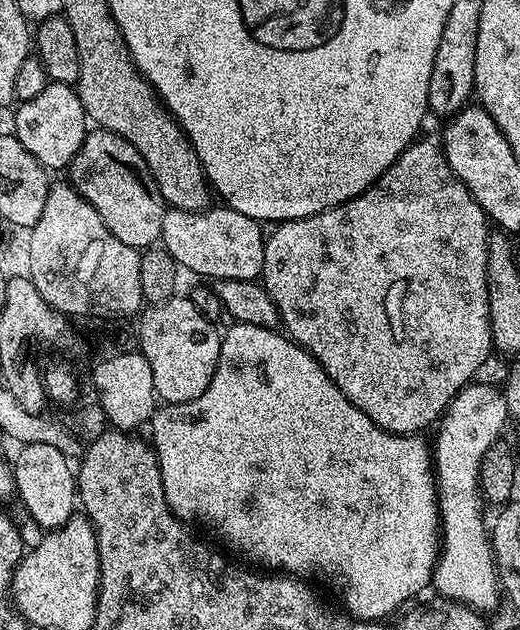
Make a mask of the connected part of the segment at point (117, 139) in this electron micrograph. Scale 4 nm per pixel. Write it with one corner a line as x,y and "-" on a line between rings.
93,127
84,137
78,154
74,154
66,175
76,193
86,198
94,210
98,210
98,218
106,222
106,230
110,230
118,242
145,250
160,240
162,218
166,211
164,199
142,154
138,154
138,150
134,150
126,138
105,128

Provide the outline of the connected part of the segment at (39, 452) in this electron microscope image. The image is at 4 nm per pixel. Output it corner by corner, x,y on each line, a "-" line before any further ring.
25,444
19,449
20,453
14,456
16,475
16,492
18,499
24,503
24,512
32,517
37,526
43,530
63,528
64,523
77,511
78,508
78,480
74,475
74,468
70,465
69,457
62,454
62,450
54,450
54,446
45,444

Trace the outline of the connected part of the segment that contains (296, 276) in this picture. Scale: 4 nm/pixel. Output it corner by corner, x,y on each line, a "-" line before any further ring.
425,138
417,139
408,145
408,148
401,154
394,163
387,168
386,171
378,179
376,183
368,187
365,192
358,194
350,202
334,206
330,210
322,210
313,216
307,216
301,220
286,220
275,225
273,232
267,233
264,241
264,270
262,273
262,283
264,289
270,294
270,298
274,302
274,306
278,308
280,315
280,323
283,331
292,339
292,341
300,347
305,348
307,352
315,358
316,361
326,370
328,377
334,382
334,386
338,386
338,390
342,390
342,394
346,394
346,398
350,398
350,402
354,402
354,406
358,406
358,410
362,410
362,414
366,414
366,418
370,418
370,422
374,422
382,430
393,432
399,436
411,436
413,434
423,433
423,428
431,429
433,425
439,421
448,409
450,401
457,396
464,388
473,383
476,371
483,366
488,360
488,355
493,355
492,347
492,331
490,330
490,306
488,305
488,287
486,286
486,254
488,253
488,234
490,231
490,221
485,216
482,206
478,206
478,202
470,194
470,190
460,181
454,174
454,170
450,170
448,160
444,156
443,147
439,143
431,144

